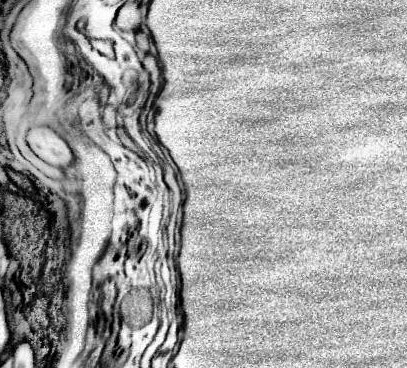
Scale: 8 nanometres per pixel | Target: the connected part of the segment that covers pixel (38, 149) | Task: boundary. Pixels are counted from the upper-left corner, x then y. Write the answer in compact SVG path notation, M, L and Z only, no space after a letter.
M32 126L26 142L36 156L52 166L66 168L72 164L72 150L68 150L68 144L48 126Z

